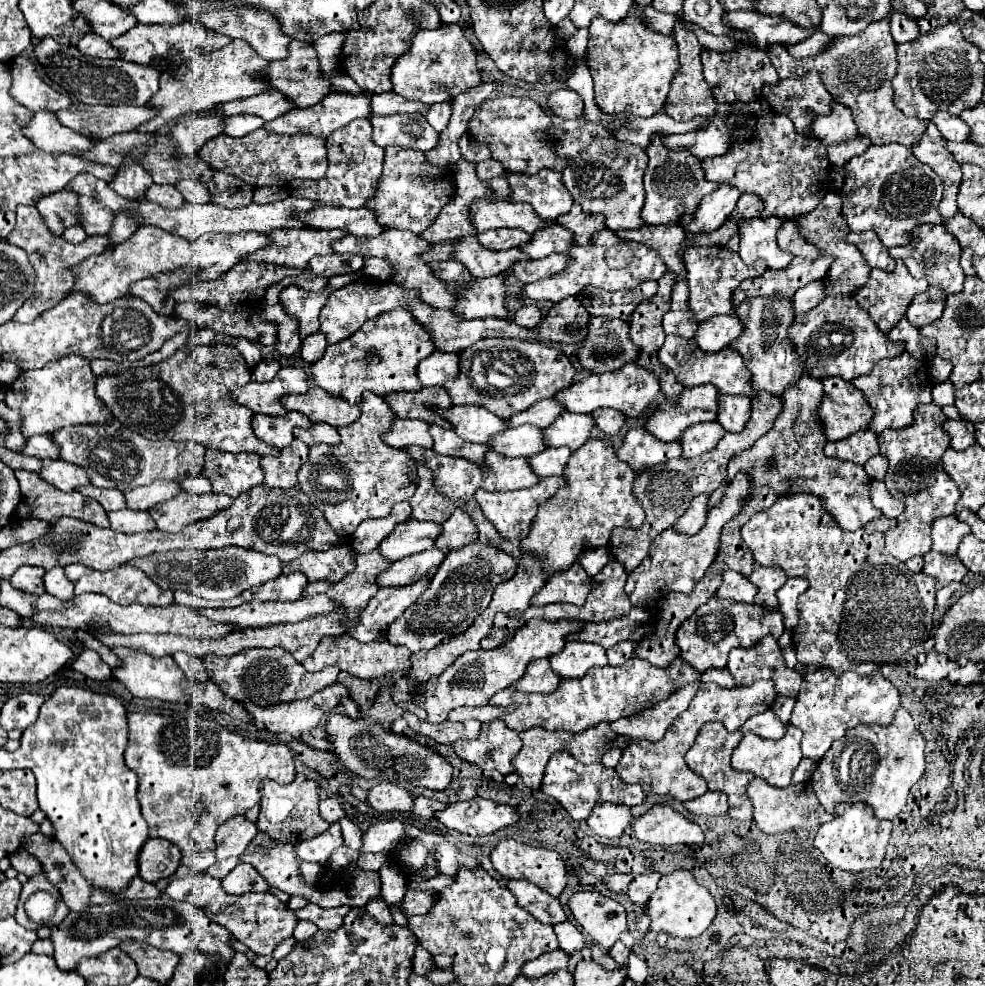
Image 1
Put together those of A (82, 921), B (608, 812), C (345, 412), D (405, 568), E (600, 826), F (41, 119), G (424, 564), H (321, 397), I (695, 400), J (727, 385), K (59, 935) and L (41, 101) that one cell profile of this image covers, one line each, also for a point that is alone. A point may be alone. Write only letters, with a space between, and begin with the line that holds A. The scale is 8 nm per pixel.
A K
B E
C H
D G
F
I
J
L

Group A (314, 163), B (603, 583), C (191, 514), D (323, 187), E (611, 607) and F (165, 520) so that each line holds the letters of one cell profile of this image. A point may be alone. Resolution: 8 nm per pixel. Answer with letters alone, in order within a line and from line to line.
A
B E
C F
D

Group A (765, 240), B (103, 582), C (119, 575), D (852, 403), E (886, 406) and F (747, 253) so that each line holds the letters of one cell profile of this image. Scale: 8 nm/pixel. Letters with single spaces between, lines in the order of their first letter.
A F
B C
D
E

